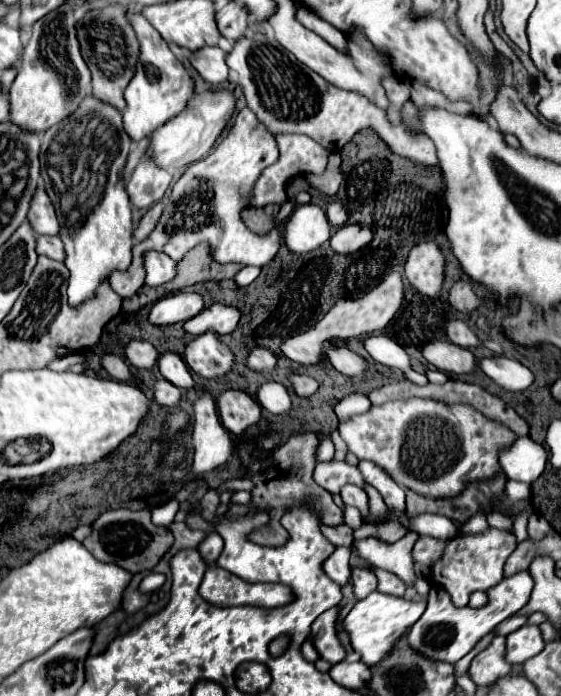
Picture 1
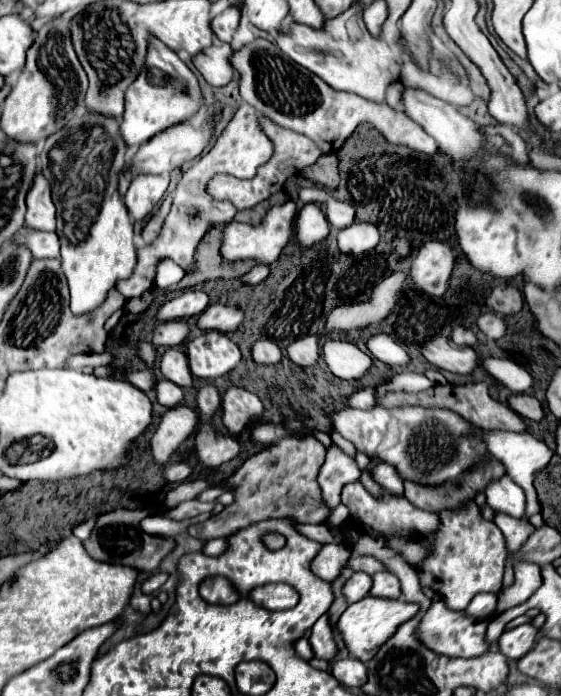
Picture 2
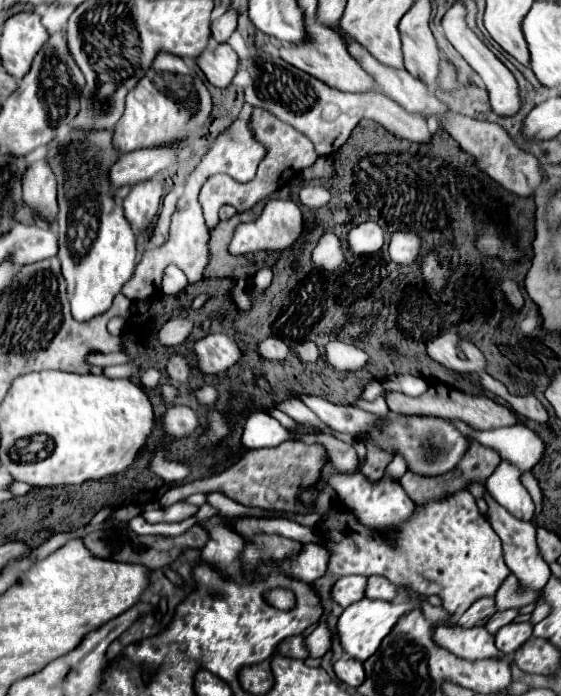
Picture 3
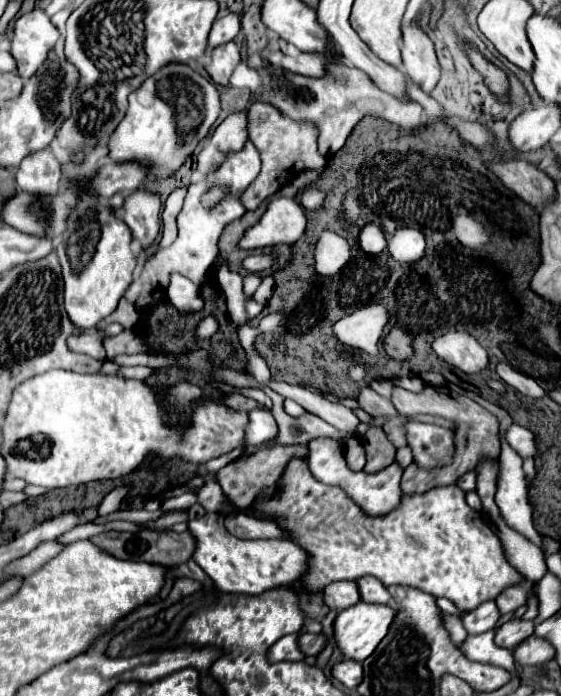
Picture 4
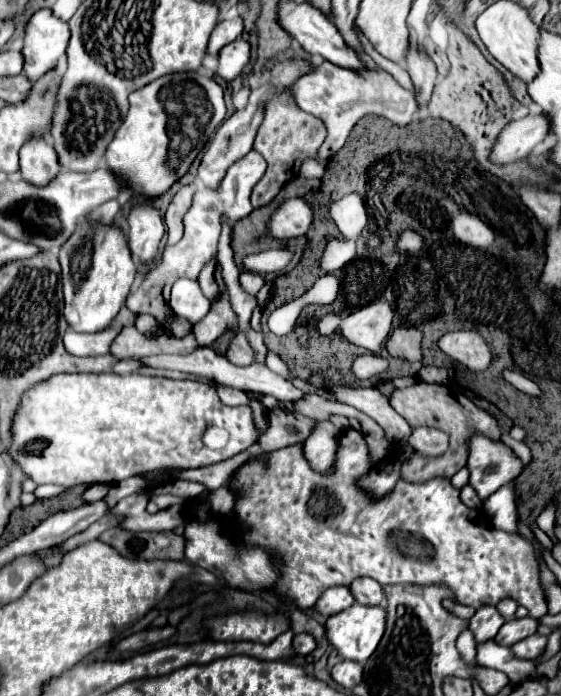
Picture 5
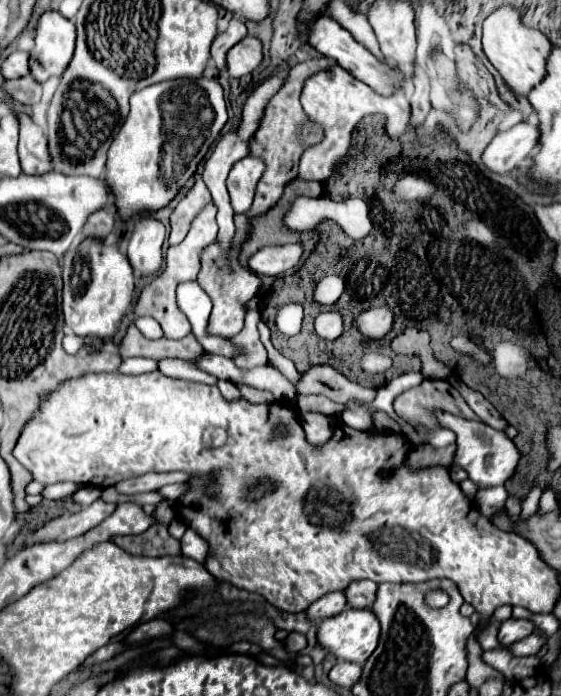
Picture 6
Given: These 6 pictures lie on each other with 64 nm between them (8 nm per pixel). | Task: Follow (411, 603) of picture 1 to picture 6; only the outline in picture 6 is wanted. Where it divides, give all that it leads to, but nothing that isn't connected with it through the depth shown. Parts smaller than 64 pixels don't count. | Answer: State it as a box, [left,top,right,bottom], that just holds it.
[316,610,380,664]

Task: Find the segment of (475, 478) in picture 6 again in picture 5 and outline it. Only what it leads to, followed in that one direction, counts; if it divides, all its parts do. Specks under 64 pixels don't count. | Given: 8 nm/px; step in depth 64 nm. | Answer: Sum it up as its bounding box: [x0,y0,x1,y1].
[466,436,522,500]

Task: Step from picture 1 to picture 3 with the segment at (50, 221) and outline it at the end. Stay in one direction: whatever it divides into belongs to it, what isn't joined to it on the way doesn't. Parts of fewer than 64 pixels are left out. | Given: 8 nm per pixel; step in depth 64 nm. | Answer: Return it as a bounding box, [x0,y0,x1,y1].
[22,160,58,220]

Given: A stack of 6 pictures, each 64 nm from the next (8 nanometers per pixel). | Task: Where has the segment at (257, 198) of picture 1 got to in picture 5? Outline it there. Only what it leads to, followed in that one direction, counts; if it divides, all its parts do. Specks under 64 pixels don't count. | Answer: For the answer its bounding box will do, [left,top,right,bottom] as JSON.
[252,90,324,208]

